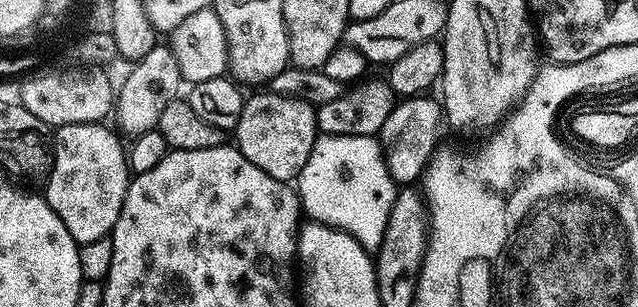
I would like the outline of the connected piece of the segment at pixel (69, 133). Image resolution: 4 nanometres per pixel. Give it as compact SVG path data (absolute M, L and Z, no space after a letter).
M92 121L59 125L52 137L52 164L45 178L44 196L60 223L68 227L68 235L72 235L80 247L114 232L126 189L130 186L132 174L123 138L108 126Z

